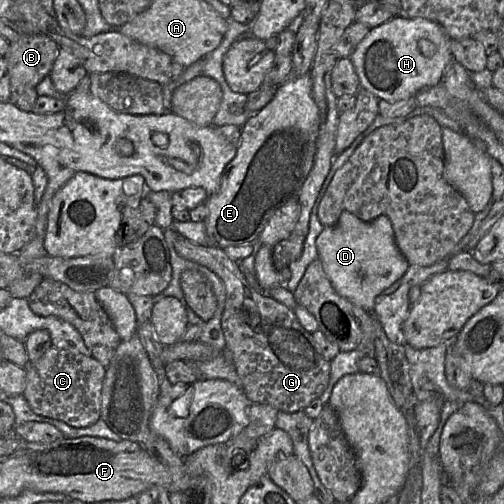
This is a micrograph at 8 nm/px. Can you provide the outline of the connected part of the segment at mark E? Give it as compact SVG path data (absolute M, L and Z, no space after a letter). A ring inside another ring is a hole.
M310 72L291 75L277 87L272 100L242 127L235 157L227 164L217 192L208 196L208 215L204 220L212 246L225 248L251 244L257 240L269 219L289 202L298 201L300 190L314 163L320 124L319 110L312 97Z

